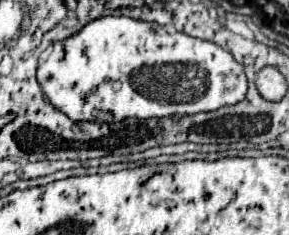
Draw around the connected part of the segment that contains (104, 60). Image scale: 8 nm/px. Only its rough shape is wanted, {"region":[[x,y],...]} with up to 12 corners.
{"region":[[99,17],[37,67],[75,123],[217,111],[247,93],[229,51]]}

